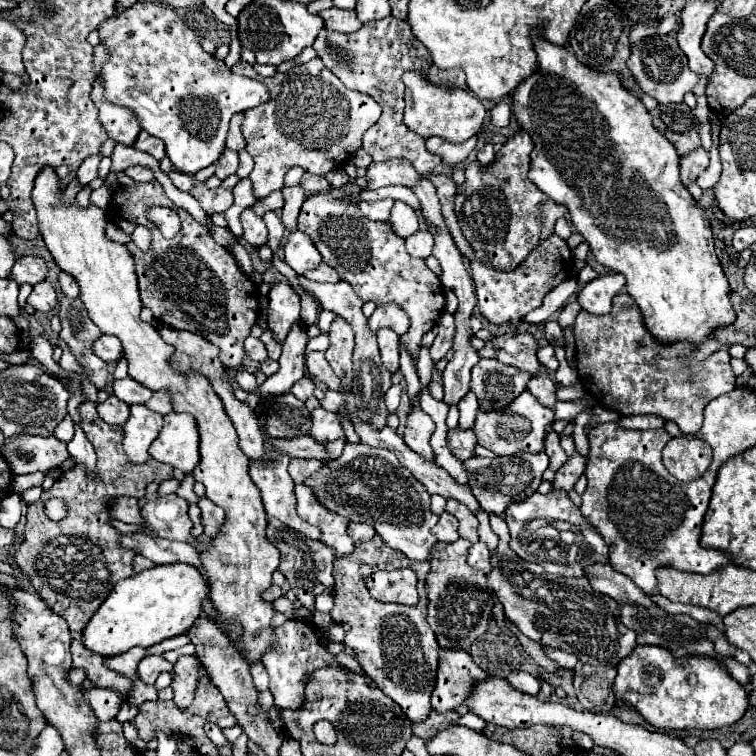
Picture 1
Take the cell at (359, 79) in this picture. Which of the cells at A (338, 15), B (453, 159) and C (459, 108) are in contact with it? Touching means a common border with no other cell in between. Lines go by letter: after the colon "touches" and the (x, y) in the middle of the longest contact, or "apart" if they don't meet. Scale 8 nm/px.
A: touches (341, 31)
B: touches (431, 151)
C: touches (405, 102)

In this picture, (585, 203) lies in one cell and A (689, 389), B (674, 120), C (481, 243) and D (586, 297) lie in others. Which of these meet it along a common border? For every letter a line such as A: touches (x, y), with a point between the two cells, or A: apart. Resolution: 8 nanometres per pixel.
A: touches (650, 331)
B: touches (663, 135)
C: touches (530, 178)
D: touches (620, 273)

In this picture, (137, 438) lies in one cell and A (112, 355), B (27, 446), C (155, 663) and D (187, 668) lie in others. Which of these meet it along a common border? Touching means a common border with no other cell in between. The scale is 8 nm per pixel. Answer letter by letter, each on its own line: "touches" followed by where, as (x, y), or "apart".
A: apart
B: apart
C: apart
D: apart

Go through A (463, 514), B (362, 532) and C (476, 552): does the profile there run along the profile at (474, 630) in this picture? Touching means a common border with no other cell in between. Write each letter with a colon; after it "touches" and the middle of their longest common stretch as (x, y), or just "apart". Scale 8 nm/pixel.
A: touches (467, 538)
B: apart
C: touches (473, 565)

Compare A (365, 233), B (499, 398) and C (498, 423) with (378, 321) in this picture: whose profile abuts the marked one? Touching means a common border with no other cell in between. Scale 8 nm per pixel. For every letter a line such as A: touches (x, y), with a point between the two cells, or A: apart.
A: touches (403, 310)
B: apart
C: apart

